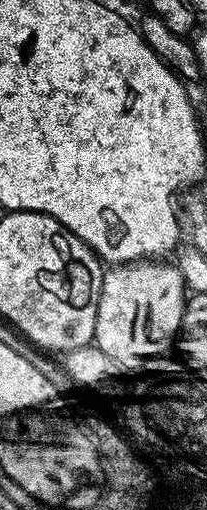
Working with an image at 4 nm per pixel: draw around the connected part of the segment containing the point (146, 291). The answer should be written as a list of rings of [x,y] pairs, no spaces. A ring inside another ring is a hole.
[[[144,260],[112,265],[103,271],[103,287],[97,304],[97,324],[94,345],[113,356],[120,367],[143,366],[150,358],[159,358],[167,349],[176,345],[179,325],[183,319],[185,285],[182,274],[175,264],[167,260]]]

